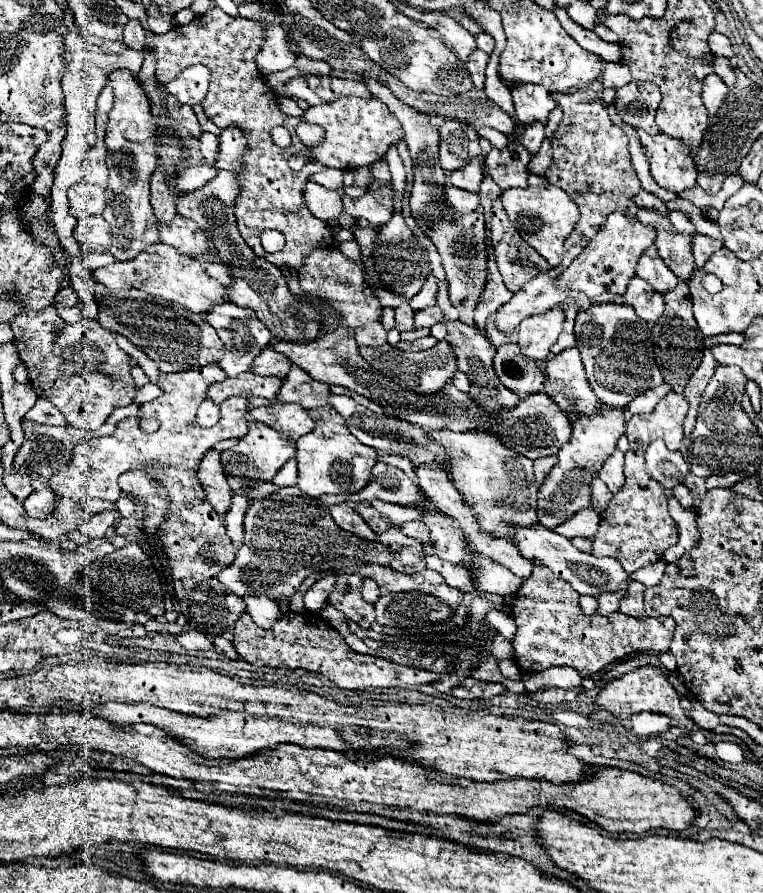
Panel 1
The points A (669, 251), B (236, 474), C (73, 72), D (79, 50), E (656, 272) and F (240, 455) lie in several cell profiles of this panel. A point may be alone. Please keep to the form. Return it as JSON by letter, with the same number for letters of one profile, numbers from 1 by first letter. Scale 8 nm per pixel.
{"A":1,"B":2,"C":3,"D":3,"E":4,"F":2}

